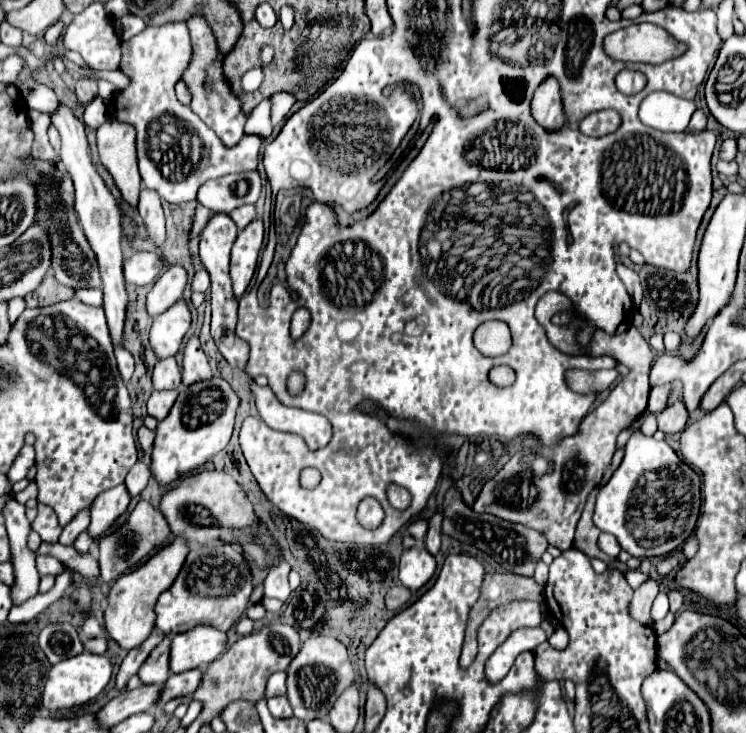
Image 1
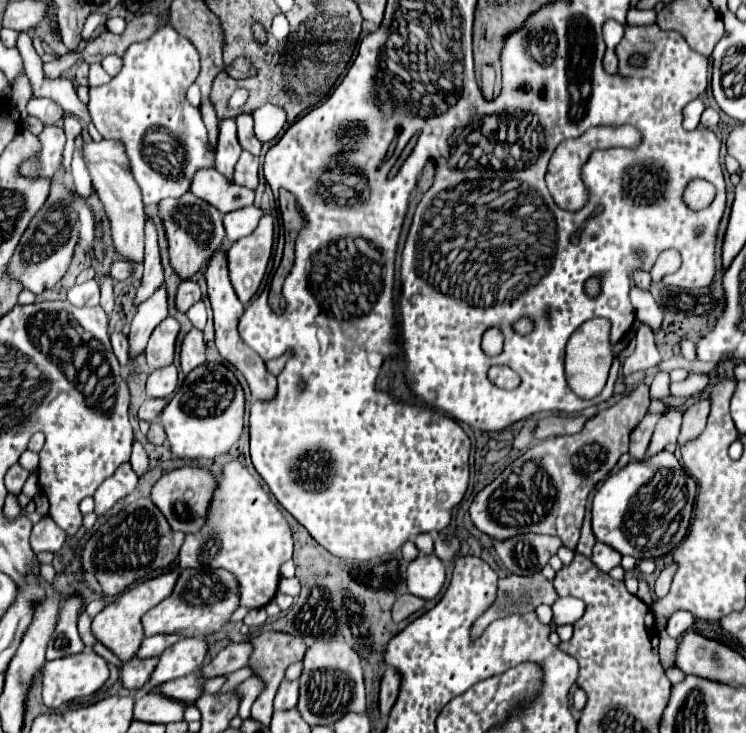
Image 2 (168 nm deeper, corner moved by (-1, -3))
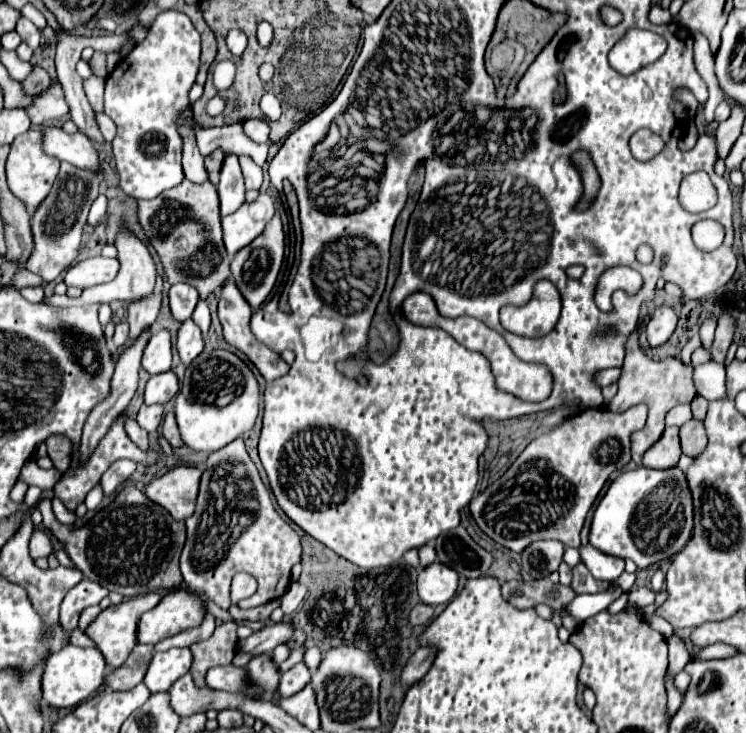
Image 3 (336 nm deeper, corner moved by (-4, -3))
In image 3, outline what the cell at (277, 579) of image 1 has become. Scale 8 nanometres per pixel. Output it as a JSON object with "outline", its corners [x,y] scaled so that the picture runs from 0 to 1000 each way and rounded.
{"outline":[[[391,795],[386,801],[386,806],[381,809],[381,814],[378,814],[378,834],[381,834],[381,839],[394,836],[399,831],[399,825],[405,823],[408,812],[410,812],[410,801],[405,801],[399,795]]]}

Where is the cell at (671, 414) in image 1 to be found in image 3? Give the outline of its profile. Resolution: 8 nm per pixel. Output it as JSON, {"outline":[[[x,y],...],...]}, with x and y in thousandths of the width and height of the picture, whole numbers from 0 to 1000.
{"outline":[[[893,583],[890,593],[863,618],[861,634],[874,640],[895,640],[906,637],[912,626],[912,599],[909,599],[909,583]]]}

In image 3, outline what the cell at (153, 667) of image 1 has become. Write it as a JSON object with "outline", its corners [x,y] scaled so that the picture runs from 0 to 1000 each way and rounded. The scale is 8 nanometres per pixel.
{"outline":[[[182,880],[172,899],[166,902],[166,907],[161,907],[161,913],[153,913],[139,924],[142,935],[150,937],[153,943],[172,943],[182,937],[196,921],[204,891],[206,891],[204,880]]]}

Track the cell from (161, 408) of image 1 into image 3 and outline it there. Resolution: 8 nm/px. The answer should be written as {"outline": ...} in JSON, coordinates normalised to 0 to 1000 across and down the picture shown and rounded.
{"outline":[[[190,553],[188,561],[185,561],[185,580],[190,585],[196,585],[198,591],[206,591],[217,574],[217,566],[220,566],[220,555],[217,553]]]}

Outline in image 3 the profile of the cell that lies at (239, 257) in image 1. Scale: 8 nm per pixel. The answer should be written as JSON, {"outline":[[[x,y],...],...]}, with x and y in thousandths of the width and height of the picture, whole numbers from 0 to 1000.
{"outline":[[[367,293],[362,299],[362,304],[357,307],[357,312],[349,318],[349,326],[340,326],[332,337],[327,337],[324,342],[316,345],[314,356],[311,356],[311,378],[316,392],[322,394],[322,400],[327,402],[327,408],[335,413],[338,424],[349,422],[349,416],[359,408],[362,397],[370,389],[373,372],[378,367],[381,359],[381,312],[378,312],[378,302],[375,293]]]}

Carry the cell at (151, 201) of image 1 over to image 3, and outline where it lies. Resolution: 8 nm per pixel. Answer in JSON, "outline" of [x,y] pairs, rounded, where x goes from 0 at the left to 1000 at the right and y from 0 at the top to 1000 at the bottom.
{"outline":[[[212,378],[212,386],[209,386],[209,397],[206,402],[196,405],[196,408],[188,408],[188,411],[180,411],[172,422],[172,441],[174,441],[174,460],[172,460],[172,468],[155,473],[150,479],[150,492],[155,495],[155,490],[166,482],[166,476],[180,468],[180,462],[188,460],[188,454],[193,449],[198,449],[201,443],[206,443],[209,432],[212,432],[212,424],[214,424],[214,408],[217,408],[217,378]]]}

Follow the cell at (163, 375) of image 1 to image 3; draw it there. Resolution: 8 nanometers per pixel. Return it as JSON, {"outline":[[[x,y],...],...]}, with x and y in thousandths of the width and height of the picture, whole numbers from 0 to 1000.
{"outline":[[[223,506],[223,509],[201,514],[201,520],[196,523],[196,533],[193,533],[193,550],[196,553],[209,553],[209,550],[220,553],[236,536],[239,536],[239,514],[231,506]]]}

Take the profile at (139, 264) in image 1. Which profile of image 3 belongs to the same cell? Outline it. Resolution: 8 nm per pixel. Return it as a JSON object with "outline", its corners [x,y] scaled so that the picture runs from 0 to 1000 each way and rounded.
{"outline":[[[121,351],[121,353],[113,353],[113,356],[102,359],[99,364],[94,364],[86,375],[86,386],[91,392],[118,394],[123,389],[134,389],[134,386],[153,381],[158,367],[161,367],[158,353]]]}

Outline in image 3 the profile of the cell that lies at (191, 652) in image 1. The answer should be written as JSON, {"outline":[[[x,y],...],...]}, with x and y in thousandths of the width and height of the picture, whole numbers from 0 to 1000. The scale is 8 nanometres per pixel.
{"outline":[[[228,885],[220,891],[209,888],[193,921],[193,935],[201,940],[201,945],[225,943],[225,937],[231,937],[236,926],[255,915],[255,907],[257,907],[255,885]]]}

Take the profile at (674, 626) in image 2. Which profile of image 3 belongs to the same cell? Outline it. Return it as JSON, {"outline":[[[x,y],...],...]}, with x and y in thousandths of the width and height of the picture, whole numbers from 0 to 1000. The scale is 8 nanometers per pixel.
{"outline":[[[901,866],[901,869],[895,872],[895,885],[898,885],[895,921],[898,921],[898,924],[906,924],[906,921],[917,913],[917,907],[925,902],[925,894],[922,894],[922,888],[920,888],[920,883],[917,883],[917,874],[914,874],[912,869],[906,869],[906,866]]]}

